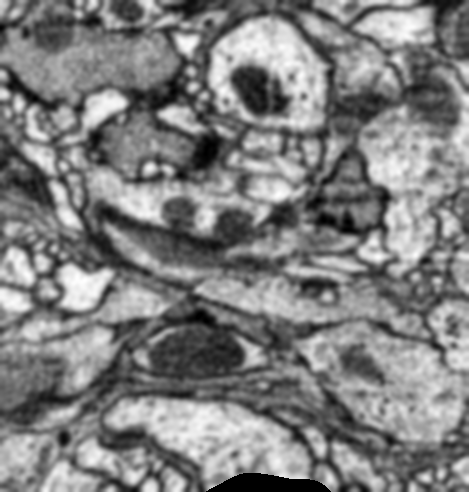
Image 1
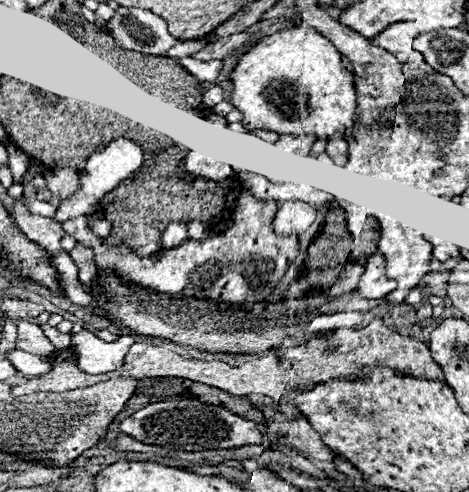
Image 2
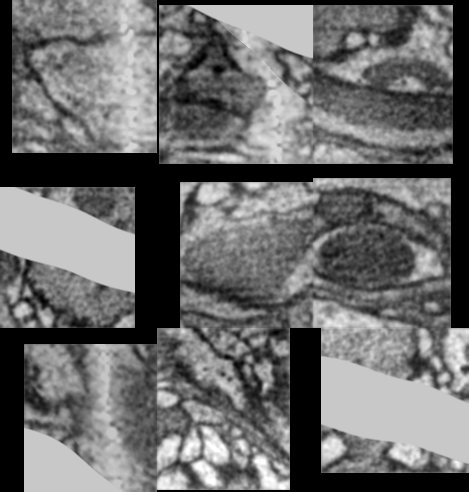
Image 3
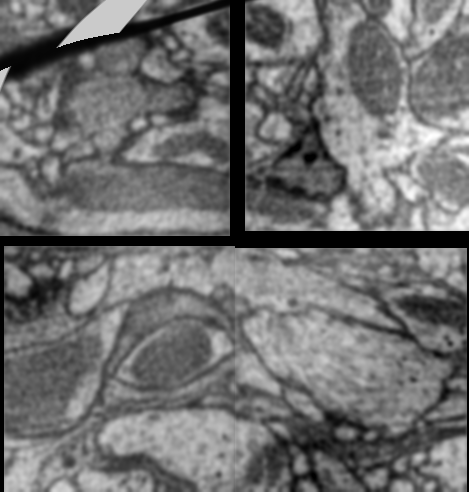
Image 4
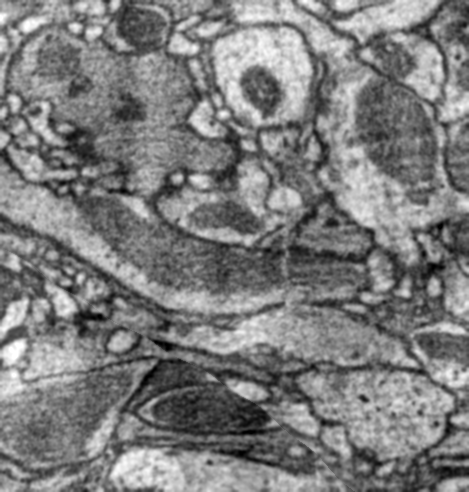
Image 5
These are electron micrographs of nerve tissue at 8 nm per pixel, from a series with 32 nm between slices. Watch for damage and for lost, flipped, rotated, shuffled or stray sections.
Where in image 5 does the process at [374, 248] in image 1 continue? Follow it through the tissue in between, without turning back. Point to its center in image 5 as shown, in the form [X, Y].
[382, 273]

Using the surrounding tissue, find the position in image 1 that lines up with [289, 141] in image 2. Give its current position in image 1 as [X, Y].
[259, 133]

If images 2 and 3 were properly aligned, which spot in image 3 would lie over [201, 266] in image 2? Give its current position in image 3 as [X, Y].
[378, 67]

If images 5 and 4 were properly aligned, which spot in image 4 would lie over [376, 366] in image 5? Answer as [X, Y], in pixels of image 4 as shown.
[322, 316]

